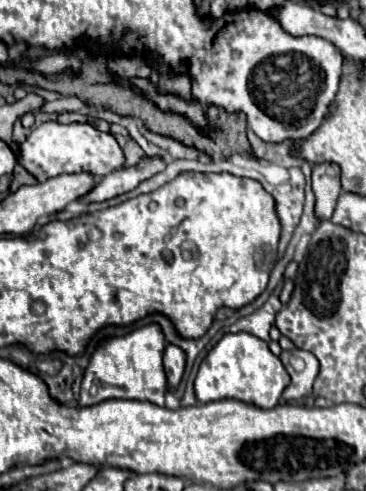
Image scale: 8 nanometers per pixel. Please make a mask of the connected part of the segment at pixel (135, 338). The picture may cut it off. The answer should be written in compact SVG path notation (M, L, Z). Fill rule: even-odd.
M148 323L146 327L134 329L122 337L102 337L96 343L96 349L82 377L80 405L96 405L104 399L138 399L150 401L154 405L164 405L164 395L168 391L168 381L162 365L164 345L164 333L156 323Z

